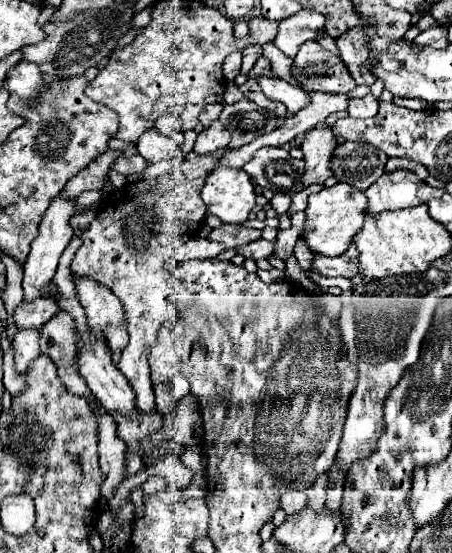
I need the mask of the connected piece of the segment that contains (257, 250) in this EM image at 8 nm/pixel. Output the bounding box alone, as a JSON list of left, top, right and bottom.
[236,239,274,261]

